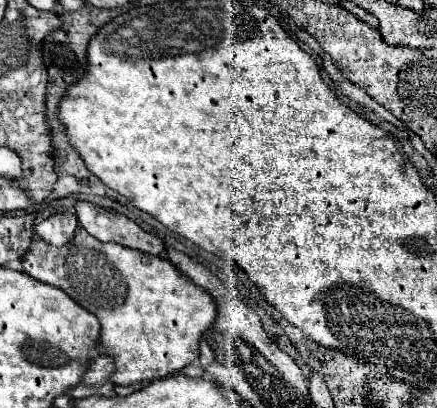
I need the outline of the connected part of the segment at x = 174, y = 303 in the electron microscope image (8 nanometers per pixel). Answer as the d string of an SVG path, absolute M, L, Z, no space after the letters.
M78 226L76 236L66 246L48 246L44 240L32 244L22 256L22 266L26 274L64 290L68 296L72 296L72 300L76 300L82 308L100 320L102 328L98 346L102 348L102 354L108 354L116 362L116 370L110 380L122 386L168 378L180 372L184 366L192 364L198 358L200 336L208 330L208 326L212 326L218 314L218 306L206 294L206 290L194 286L186 276L176 272L178 268L172 266L172 262L166 258L150 256L116 242L100 242L92 238L82 226Z

